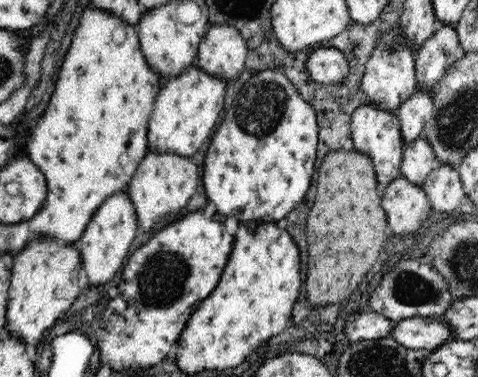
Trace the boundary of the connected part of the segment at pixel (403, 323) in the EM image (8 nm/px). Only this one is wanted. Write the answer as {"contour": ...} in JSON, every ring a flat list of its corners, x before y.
{"contour":[[442,317,407,318,398,321,393,329,394,334,392,334,392,338,398,344,412,350,427,350,429,353,436,350,439,346,445,345,446,342,456,340,456,331]]}

